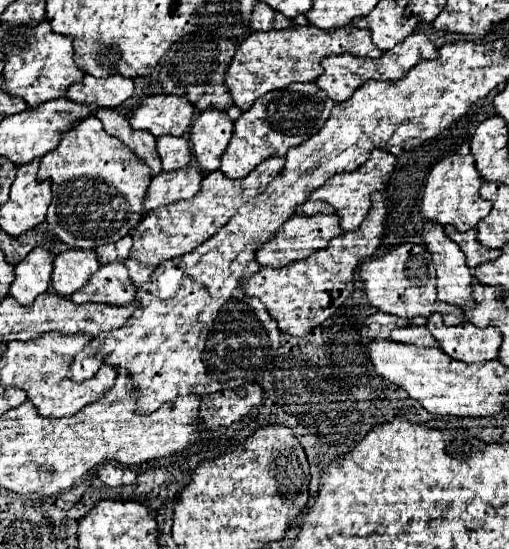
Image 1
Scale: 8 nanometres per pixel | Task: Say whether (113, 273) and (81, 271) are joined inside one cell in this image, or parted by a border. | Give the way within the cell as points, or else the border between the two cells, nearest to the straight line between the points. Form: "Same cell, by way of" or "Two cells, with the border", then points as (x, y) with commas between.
Two cells, with the border (70, 299), (75, 292), (78, 292), (89, 282), (91, 276), (99, 269), (100, 265)

